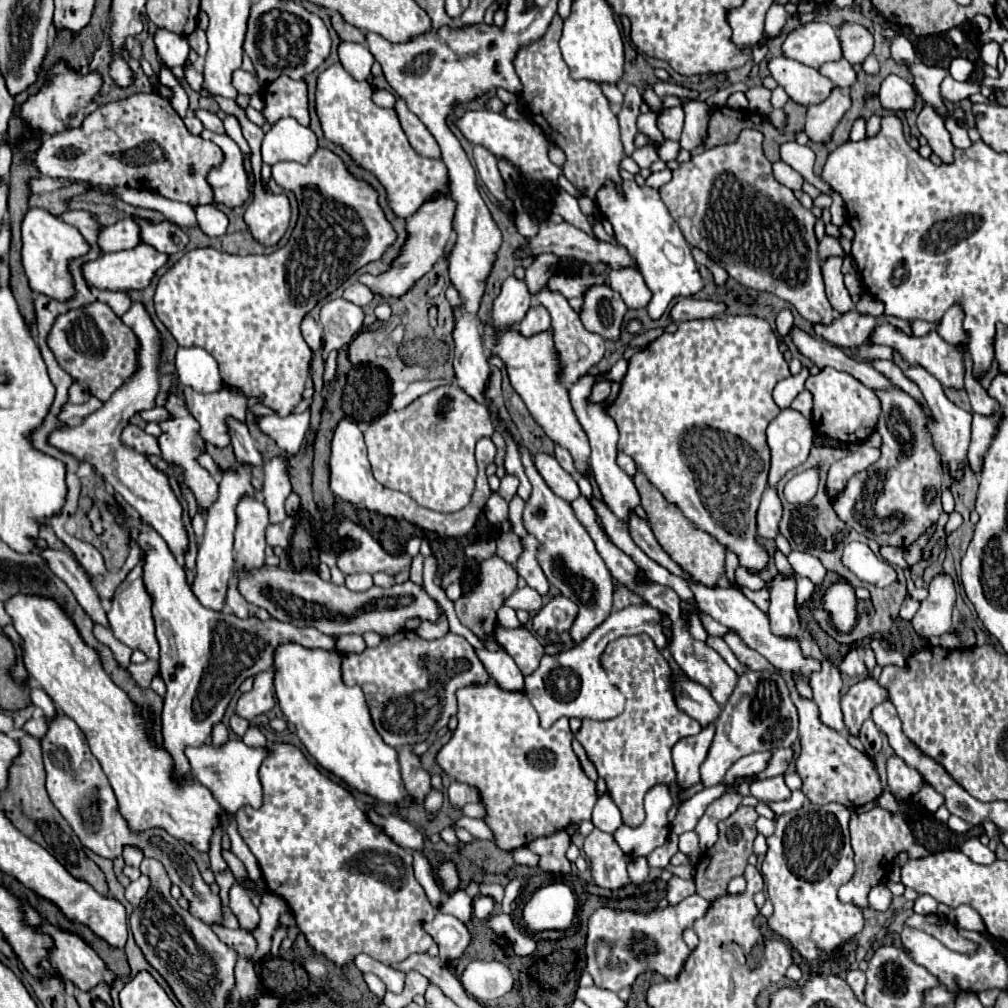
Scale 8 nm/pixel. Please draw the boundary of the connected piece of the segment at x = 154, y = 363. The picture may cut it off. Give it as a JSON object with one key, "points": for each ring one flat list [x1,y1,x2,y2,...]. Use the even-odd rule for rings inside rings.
{"points":[[134,301,132,307,122,315,122,323,128,325,138,339,138,371,130,377,130,381,126,381,120,389,114,391,114,395,104,403,102,409,88,415,82,425,68,427,68,431,54,431,50,435,50,445,54,445,64,453,76,455,78,461,86,461,94,465,94,469,100,475,104,475,106,483,110,483,114,491,122,495,124,501,130,503,140,513,140,519,148,523,166,541,170,551,182,557,182,553,188,547,188,535,182,525,182,507,176,495,172,493,166,475,156,467,152,467,144,455,136,453,132,447,120,441,120,433,126,427,128,419,136,411,154,407,158,395,158,379,160,379,158,367,162,359,162,337,156,325,152,323,146,307,140,301]]}

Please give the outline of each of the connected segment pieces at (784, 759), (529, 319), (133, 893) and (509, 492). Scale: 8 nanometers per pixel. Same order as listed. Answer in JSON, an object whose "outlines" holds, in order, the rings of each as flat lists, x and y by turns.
{"outlines":[[[776,749,774,757,772,757,772,763,768,765,768,769,760,775,756,775,758,779,768,779,768,777,776,777,776,775,784,775,788,765,792,763,794,759,794,749]],[[532,305,528,315,522,319,522,323,518,325,518,331,522,337,532,337,536,333,548,331,550,327,550,315,542,305]],[[140,875,136,881,132,881,128,887,126,887,126,899,132,903,132,905,138,905,142,901,142,897,148,893,150,889,150,879,146,875]],[[504,475,498,493,500,493,506,501,510,501,510,499,516,495,516,489,518,489,518,479,516,479,514,475]]]}

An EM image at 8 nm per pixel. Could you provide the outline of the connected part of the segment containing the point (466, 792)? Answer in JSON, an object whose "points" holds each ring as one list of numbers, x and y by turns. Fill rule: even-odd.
{"points":[[452,781,450,789,448,789,448,795,450,795,450,801,452,801,454,807,464,807,470,801,482,801,476,787,470,787,470,785,460,783,460,781]]}

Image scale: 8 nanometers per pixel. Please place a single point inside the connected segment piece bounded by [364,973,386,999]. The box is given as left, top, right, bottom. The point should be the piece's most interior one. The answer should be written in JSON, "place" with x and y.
{"place":[376,986]}

